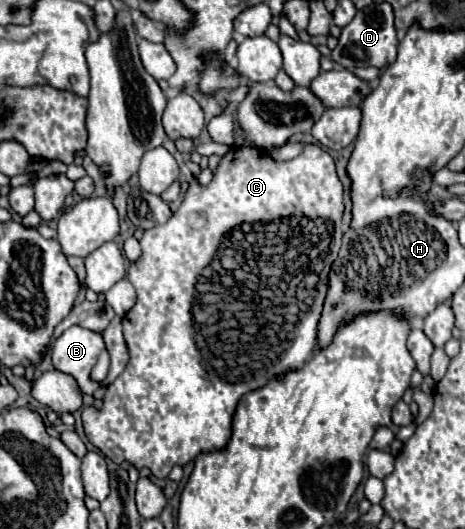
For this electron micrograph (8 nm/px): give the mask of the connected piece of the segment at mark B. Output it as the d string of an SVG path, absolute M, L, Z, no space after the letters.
M71 326L51 344L53 366L63 374L73 376L83 394L93 394L99 388L99 382L89 378L103 348L101 334L81 326Z

